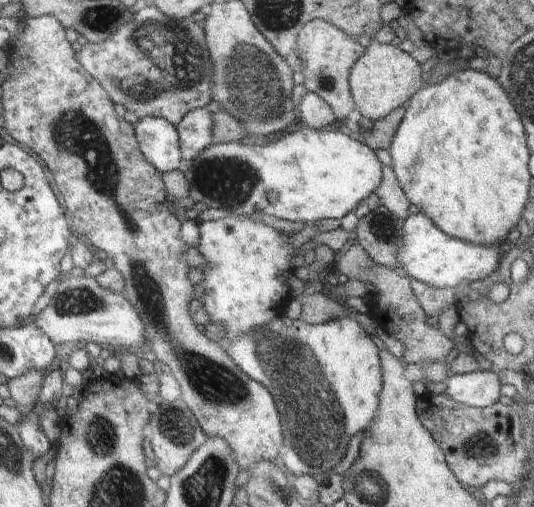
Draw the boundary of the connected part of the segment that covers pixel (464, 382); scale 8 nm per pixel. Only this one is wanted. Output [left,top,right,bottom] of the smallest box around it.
[445,370,501,408]

